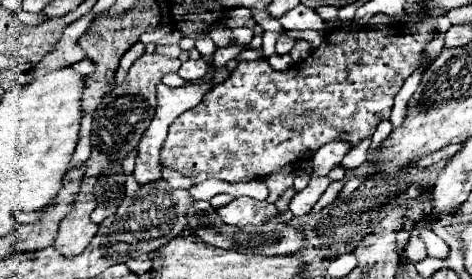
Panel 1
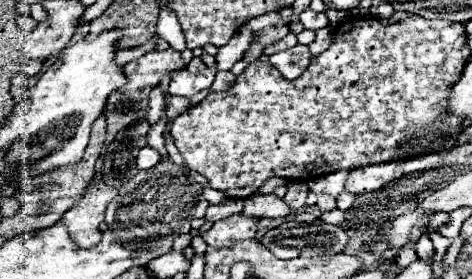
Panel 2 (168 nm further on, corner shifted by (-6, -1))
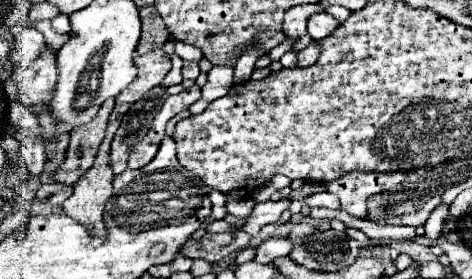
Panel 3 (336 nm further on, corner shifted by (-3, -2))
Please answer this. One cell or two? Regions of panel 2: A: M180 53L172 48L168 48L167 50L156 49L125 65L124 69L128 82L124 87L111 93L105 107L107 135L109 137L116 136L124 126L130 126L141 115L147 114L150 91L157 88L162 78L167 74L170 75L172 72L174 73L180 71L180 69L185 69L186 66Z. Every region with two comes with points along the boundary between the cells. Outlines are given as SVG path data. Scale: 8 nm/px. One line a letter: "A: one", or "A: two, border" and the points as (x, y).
A: one

